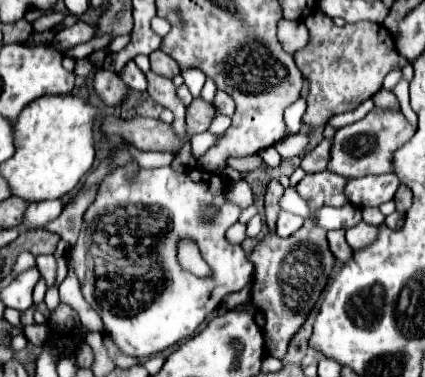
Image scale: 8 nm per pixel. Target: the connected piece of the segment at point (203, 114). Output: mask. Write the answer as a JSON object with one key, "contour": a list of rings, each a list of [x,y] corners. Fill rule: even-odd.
{"contour":[[[194,98],[194,102],[186,110],[186,132],[198,134],[208,130],[210,122],[214,120],[214,106],[210,102],[204,102],[202,98]]]}

